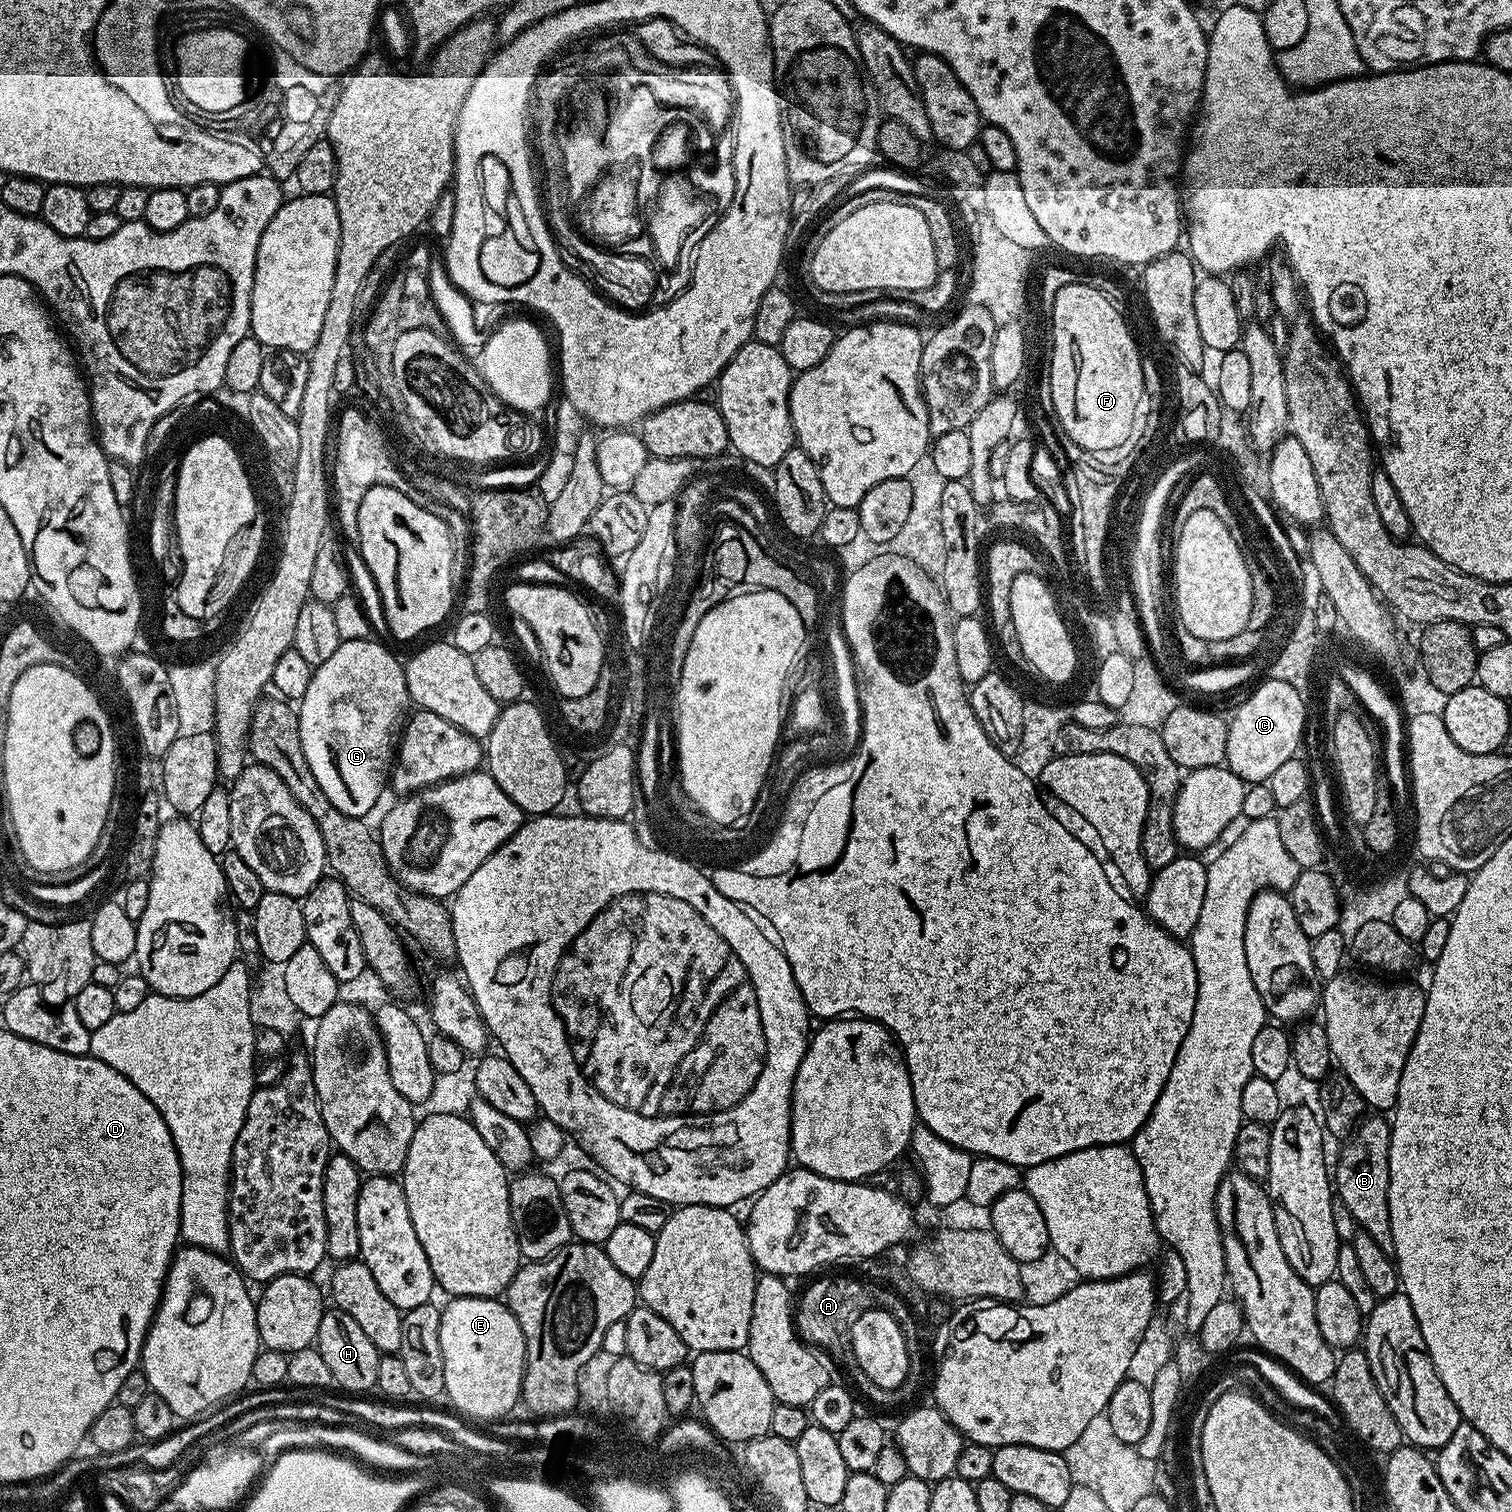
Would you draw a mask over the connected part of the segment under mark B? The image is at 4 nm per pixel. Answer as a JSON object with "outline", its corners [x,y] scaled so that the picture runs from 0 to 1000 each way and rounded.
{"outline":[[[907,737],[900,740],[896,748],[891,752],[889,760],[886,762],[886,768],[882,770],[882,788],[886,794],[890,795],[890,800],[896,803],[899,814],[906,816],[914,827],[923,829],[922,819],[919,813],[919,753],[921,745],[915,737]]]}

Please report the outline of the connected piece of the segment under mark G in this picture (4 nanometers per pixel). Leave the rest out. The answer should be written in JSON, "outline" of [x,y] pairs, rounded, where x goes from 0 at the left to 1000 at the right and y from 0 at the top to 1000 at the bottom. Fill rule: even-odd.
{"outline":[[[244,422],[226,425],[216,438],[208,440],[205,454],[202,454],[202,459],[197,464],[200,496],[202,496],[202,504],[205,504],[208,515],[210,515],[210,520],[213,520],[216,528],[218,528],[226,538],[239,541],[243,540],[243,537],[251,530],[254,521],[255,524],[271,468],[267,439],[247,424]]]}

